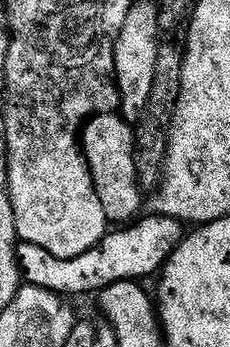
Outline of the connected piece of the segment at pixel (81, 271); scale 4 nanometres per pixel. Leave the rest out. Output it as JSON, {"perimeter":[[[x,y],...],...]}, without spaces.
{"perimeter":[[[146,214],[109,229],[95,244],[86,248],[86,252],[78,252],[78,256],[59,258],[46,252],[46,248],[41,248],[39,244],[23,243],[18,254],[23,281],[29,286],[41,286],[55,294],[69,296],[88,294],[91,290],[91,294],[99,292],[115,281],[144,280],[147,274],[155,275],[170,252],[174,252],[176,245],[184,239],[186,226],[183,221],[166,214]]]}

